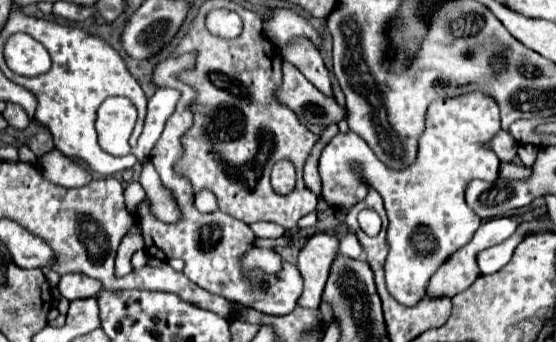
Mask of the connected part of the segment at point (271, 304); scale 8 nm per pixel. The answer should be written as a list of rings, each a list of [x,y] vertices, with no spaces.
[[[183,54],[179,58],[163,60],[155,68],[153,82],[159,88],[177,88],[177,90],[181,90],[181,100],[179,100],[177,110],[173,112],[173,116],[167,120],[161,138],[157,140],[157,144],[151,150],[151,162],[153,162],[155,170],[159,172],[161,182],[169,190],[173,190],[173,194],[175,194],[175,198],[179,202],[179,208],[183,212],[183,220],[177,222],[177,224],[159,222],[159,220],[155,220],[151,216],[149,206],[143,204],[139,208],[137,222],[143,228],[145,250],[147,250],[149,256],[159,258],[159,260],[181,258],[185,262],[183,274],[191,282],[195,282],[197,286],[205,288],[207,292],[219,294],[219,296],[223,296],[223,298],[227,298],[231,302],[239,302],[243,306],[265,312],[269,316],[285,316],[285,314],[293,312],[293,308],[297,306],[297,300],[299,300],[299,296],[303,292],[303,278],[301,278],[299,270],[293,264],[285,262],[283,270],[279,274],[275,274],[275,276],[267,276],[261,270],[255,270],[245,278],[243,272],[241,272],[239,256],[245,254],[251,248],[251,240],[255,238],[251,228],[247,224],[243,224],[241,220],[237,220],[237,218],[233,218],[233,216],[229,216],[229,214],[225,214],[221,210],[215,210],[215,212],[209,212],[209,214],[199,212],[195,208],[195,204],[193,204],[193,190],[191,190],[189,180],[185,180],[185,176],[179,176],[175,172],[175,162],[183,156],[181,138],[193,126],[193,110],[191,110],[191,106],[193,106],[192,103],[197,96],[197,93],[190,86],[187,86],[183,80],[179,80],[175,76],[175,74],[179,74],[183,70],[189,70],[189,54]]]

